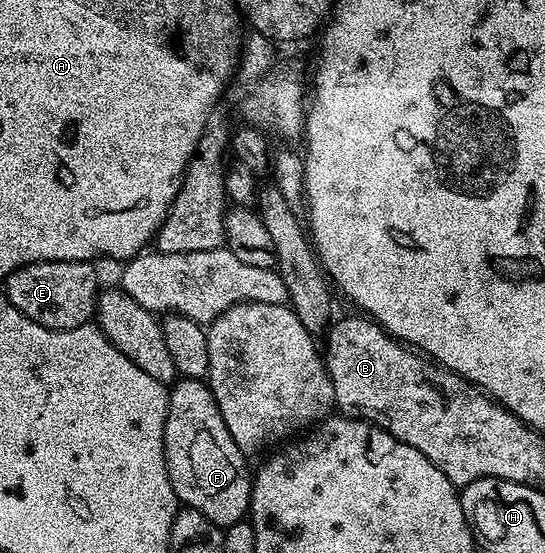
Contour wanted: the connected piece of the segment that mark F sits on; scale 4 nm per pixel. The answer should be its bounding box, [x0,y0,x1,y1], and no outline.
[164,377,252,529]

